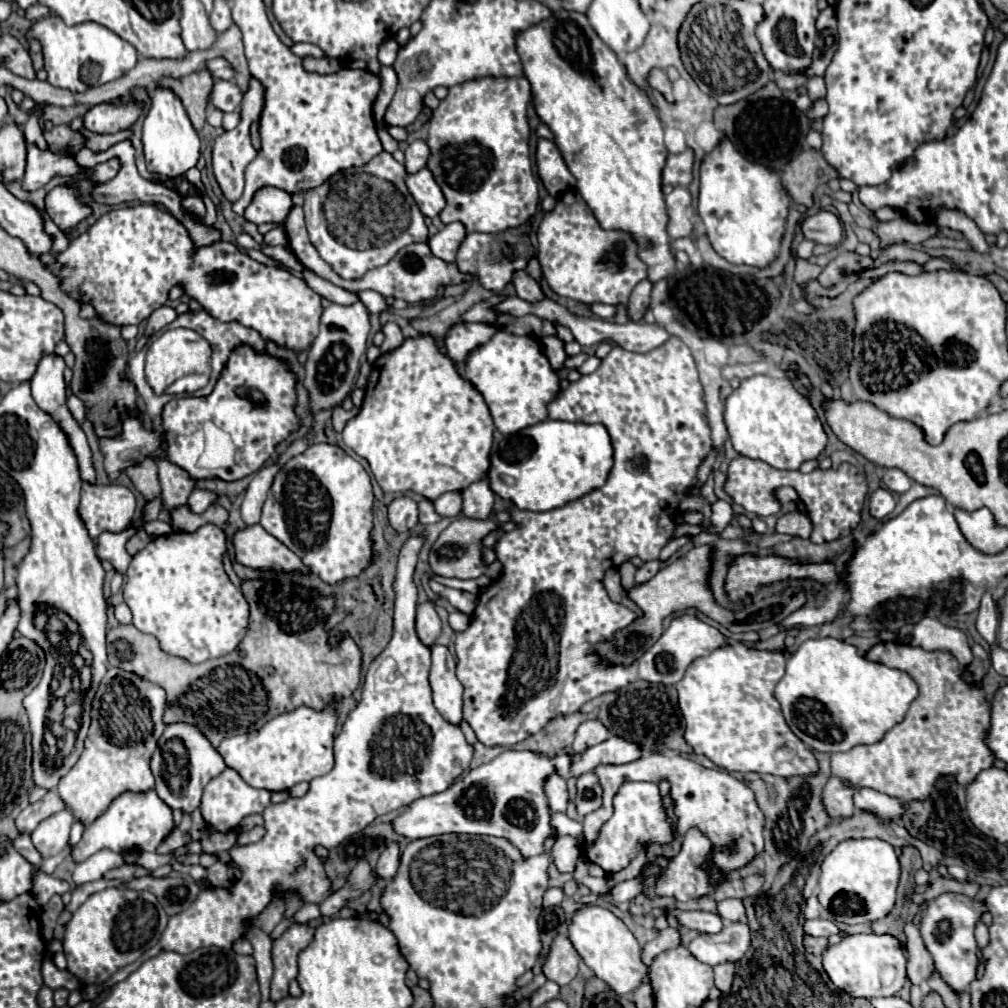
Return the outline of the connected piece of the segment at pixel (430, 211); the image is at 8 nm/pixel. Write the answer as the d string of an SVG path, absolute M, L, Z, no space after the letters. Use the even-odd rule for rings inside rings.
M422 168L416 174L408 174L406 184L408 184L408 190L414 196L418 208L424 216L434 218L446 206L444 194L442 194L440 186L436 184L436 180L428 168Z

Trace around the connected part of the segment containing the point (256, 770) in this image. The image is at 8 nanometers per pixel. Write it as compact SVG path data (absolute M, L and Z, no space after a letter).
M332 700L324 710L300 706L292 712L278 714L252 734L224 738L218 752L226 766L236 770L240 778L254 788L278 792L288 790L298 782L310 782L312 778L328 774L334 766L332 742L338 722L338 704L338 700Z

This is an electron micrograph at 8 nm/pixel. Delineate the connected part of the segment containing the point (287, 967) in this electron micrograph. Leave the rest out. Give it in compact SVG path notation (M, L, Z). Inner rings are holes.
M294 922L280 938L272 940L274 976L270 984L272 1002L280 1002L288 996L288 984L298 976L298 954L312 942L314 928Z

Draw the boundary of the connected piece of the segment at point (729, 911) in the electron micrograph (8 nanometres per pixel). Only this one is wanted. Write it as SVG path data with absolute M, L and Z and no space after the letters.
M726 898L726 900L718 902L716 910L718 910L718 916L720 916L722 920L730 920L730 922L746 922L744 904L742 904L742 900L738 900L738 898Z

